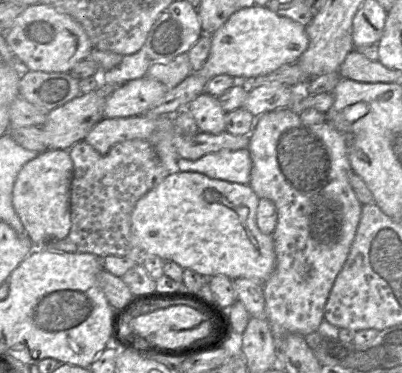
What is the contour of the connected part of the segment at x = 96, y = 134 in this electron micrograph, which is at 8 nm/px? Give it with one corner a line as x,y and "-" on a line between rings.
142,115
126,118
103,118
89,134
85,142
101,155
106,155
116,144
133,139
147,140
156,130
157,119

